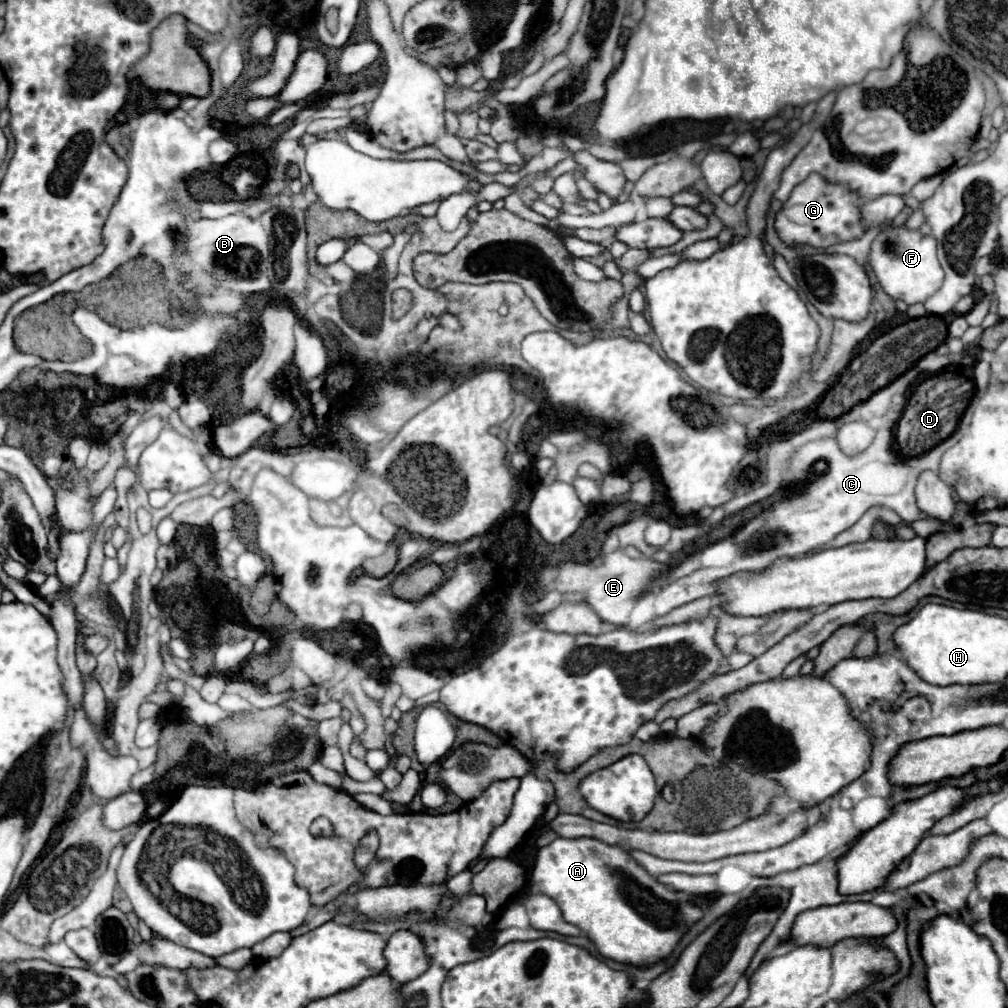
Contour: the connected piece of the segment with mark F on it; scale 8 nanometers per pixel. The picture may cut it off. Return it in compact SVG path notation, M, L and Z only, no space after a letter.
M886 224L874 238L868 264L876 274L882 290L908 306L924 304L944 282L944 270L936 256L938 242L934 236L924 236L920 230L908 230L906 226Z

